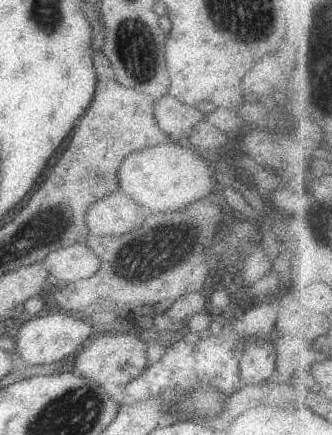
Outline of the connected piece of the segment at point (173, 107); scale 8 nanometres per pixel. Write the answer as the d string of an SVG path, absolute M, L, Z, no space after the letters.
M162 96L153 104L154 118L160 130L175 142L186 143L190 130L197 122L204 122L202 109L184 104L173 96Z

